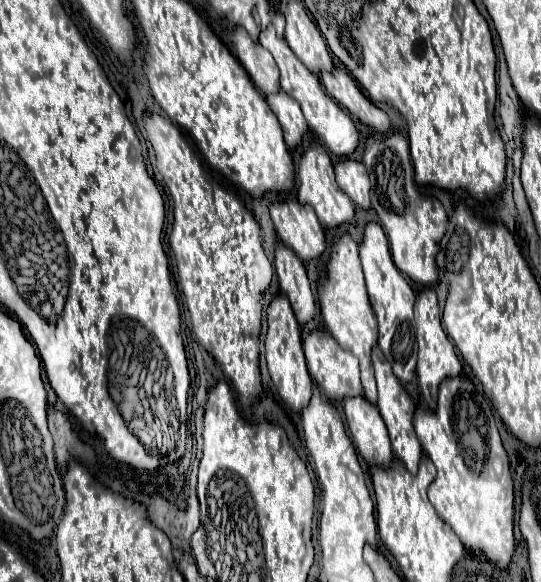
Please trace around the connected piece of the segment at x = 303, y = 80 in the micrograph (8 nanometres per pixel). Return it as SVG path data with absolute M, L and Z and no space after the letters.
M266 26L260 30L260 40L258 40L266 50L270 50L270 54L274 56L278 68L280 68L280 88L292 96L294 100L298 100L302 112L304 112L304 118L310 126L310 130L320 138L320 142L324 142L324 146L336 154L336 156L350 156L356 146L358 146L358 130L354 126L354 122L350 120L350 116L330 98L326 96L318 76L314 76L298 58L296 54L290 50L290 46L286 44L284 38L276 38L276 32L274 32L274 26Z

